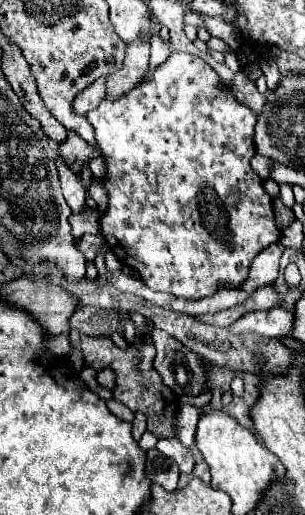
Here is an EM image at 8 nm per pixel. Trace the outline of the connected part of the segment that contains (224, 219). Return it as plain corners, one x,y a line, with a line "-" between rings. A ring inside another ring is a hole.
172,52
170,58
156,66
152,76
148,80
142,80
138,86
134,86
130,92
122,94
116,100
104,100
100,108
86,114
88,122
94,126
96,140
102,152
102,158
106,160
106,178
104,188
110,196
108,210
100,218
100,234
106,240
106,246
132,270
136,270
148,288
158,292
170,292
174,296
182,298
206,298
218,290
218,282
226,282
230,288
238,288
248,278
250,262
270,244
280,240
280,230
274,222
274,210
272,210
272,198
262,188
262,178
252,170
250,160
256,154
254,148
254,124
256,114
246,108
246,104
238,102
236,96
228,90
228,86
220,80
220,76
200,58
186,52

